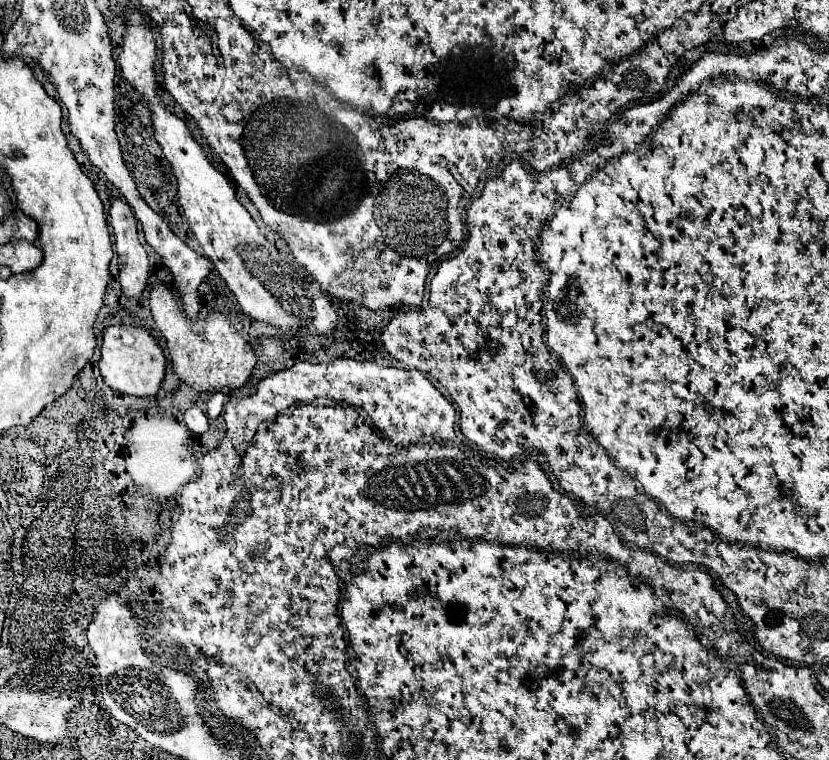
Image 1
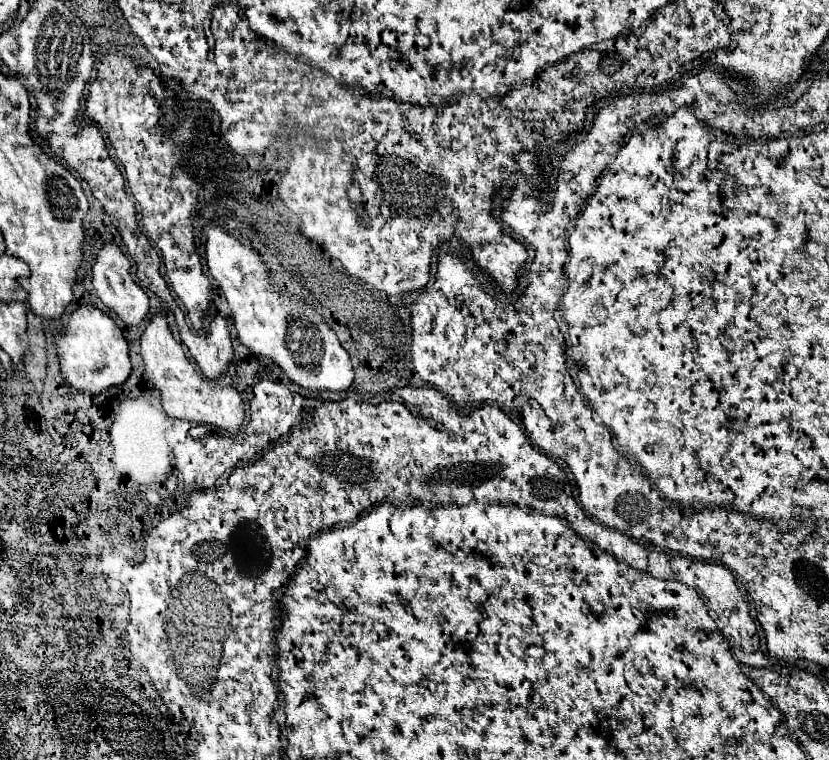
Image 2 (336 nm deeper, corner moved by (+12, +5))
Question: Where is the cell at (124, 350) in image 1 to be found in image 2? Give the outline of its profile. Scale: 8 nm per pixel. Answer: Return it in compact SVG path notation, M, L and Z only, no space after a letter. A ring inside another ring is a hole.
M85 304L79 306L61 332L53 332L55 350L63 380L79 392L99 394L111 386L123 384L131 374L129 346L119 326L101 310Z

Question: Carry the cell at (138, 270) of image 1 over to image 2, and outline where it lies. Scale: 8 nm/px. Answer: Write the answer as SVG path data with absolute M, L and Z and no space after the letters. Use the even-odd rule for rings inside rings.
M105 244L97 256L95 266L93 266L93 286L95 286L101 302L107 308L111 308L127 326L139 326L149 312L149 298L143 292L143 288L139 284L135 284L129 270L131 270L131 262L119 250L119 246L117 244Z

